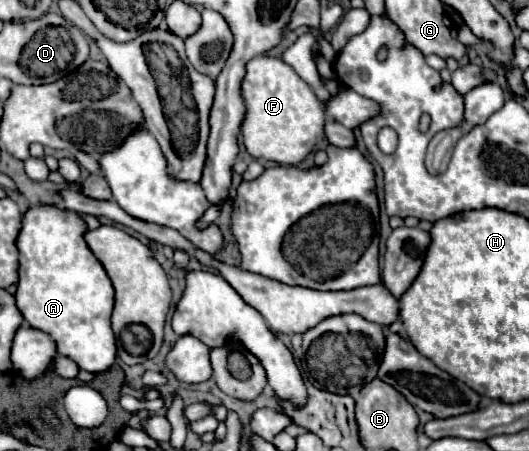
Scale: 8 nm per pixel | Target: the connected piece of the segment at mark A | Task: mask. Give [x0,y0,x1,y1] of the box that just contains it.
[17,204,115,372]

